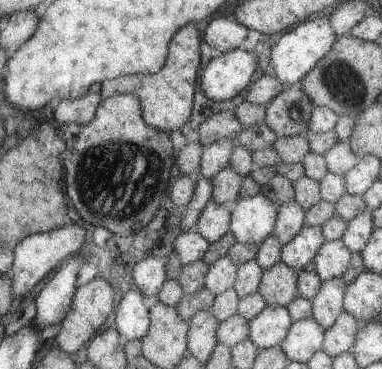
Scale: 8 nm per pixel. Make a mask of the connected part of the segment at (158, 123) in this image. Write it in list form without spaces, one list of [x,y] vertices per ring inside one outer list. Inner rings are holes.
[[[185,24],[171,38],[163,66],[157,72],[137,73],[113,78],[113,80],[103,80],[100,82],[100,97],[104,99],[113,95],[131,94],[139,100],[141,118],[147,126],[166,133],[183,126],[193,106],[193,92],[195,92],[197,70],[199,70],[199,44],[201,44],[201,36],[197,28],[193,24]]]

